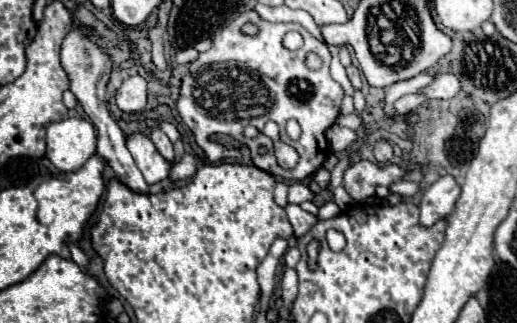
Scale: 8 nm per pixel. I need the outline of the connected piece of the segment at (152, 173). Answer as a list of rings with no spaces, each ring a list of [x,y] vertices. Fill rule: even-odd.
[[[130,134],[128,150],[148,184],[156,184],[168,176],[170,164],[158,154],[152,140],[146,138],[144,134]]]

